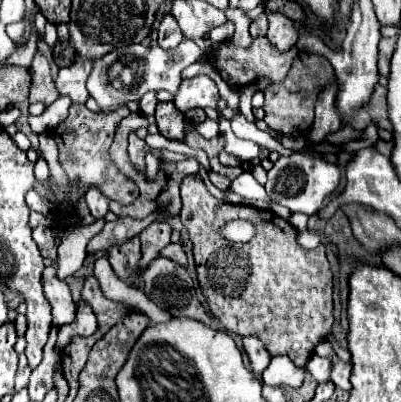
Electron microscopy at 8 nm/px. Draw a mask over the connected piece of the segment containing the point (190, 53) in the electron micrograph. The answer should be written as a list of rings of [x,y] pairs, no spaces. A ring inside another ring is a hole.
[[[187,38],[171,52],[159,48],[157,44],[153,44],[153,46],[131,44],[125,48],[115,48],[115,50],[111,50],[111,54],[105,54],[103,58],[93,60],[93,70],[87,78],[87,90],[89,90],[91,98],[95,98],[95,102],[99,104],[101,110],[117,108],[131,100],[139,100],[145,92],[151,92],[151,90],[153,92],[167,90],[167,92],[175,94],[181,84],[181,70],[185,66],[201,60],[201,56],[203,56],[201,48]]]

